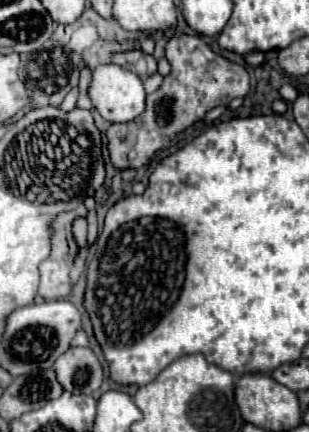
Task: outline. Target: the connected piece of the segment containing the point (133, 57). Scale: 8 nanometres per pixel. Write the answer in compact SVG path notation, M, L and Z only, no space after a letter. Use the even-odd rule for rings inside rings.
M140 50L134 52L122 52L114 56L114 62L122 68L130 68L134 74L138 74L142 80L152 76L156 72L156 60L152 56L142 54Z

